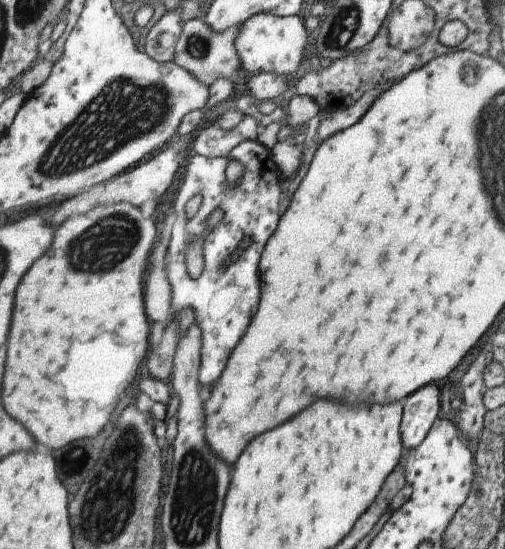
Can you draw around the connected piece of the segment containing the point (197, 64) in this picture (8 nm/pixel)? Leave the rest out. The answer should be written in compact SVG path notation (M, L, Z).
M202 18L189 20L183 25L173 62L182 70L196 76L202 84L208 87L212 86L219 78L229 78L232 81L243 79L245 75L234 46L234 39L239 33L239 27L235 26L222 34L216 34L206 26Z

